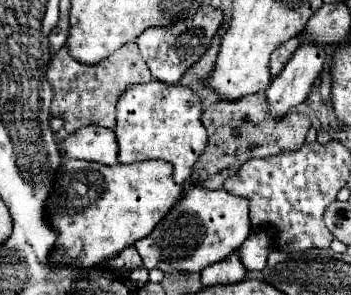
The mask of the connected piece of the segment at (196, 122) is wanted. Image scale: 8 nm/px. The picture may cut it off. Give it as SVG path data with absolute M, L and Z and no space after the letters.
M149 82L129 86L117 104L117 146L119 162L131 164L139 160L165 160L173 164L173 180L187 184L191 168L207 146L207 132L201 124L201 100L185 86L165 86Z

